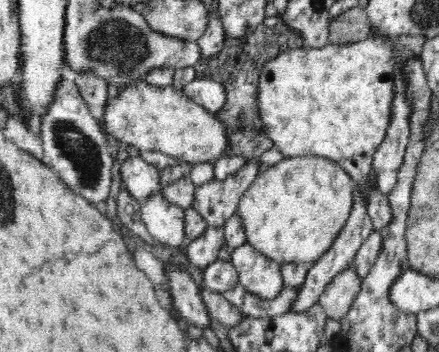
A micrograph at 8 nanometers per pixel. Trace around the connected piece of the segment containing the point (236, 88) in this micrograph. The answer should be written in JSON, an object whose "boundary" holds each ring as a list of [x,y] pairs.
{"boundary":[[[279,21],[273,27],[259,24],[251,35],[245,35],[245,37],[239,39],[226,39],[221,52],[217,52],[210,58],[197,60],[194,65],[196,77],[219,82],[226,91],[225,105],[215,115],[226,126],[227,156],[239,155],[248,159],[259,158],[264,151],[273,147],[274,143],[266,137],[261,116],[258,115],[256,102],[258,77],[262,65],[267,60],[303,46],[301,34],[297,34],[296,31]]]}

